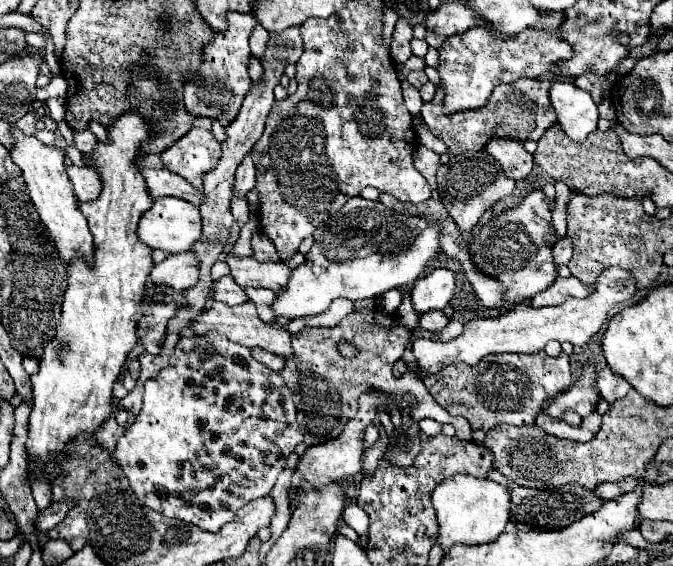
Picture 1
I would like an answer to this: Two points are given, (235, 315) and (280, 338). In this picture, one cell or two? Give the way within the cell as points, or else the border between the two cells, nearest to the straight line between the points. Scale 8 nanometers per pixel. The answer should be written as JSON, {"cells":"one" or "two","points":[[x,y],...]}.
{"cells":"one","points":[[253,334]]}

